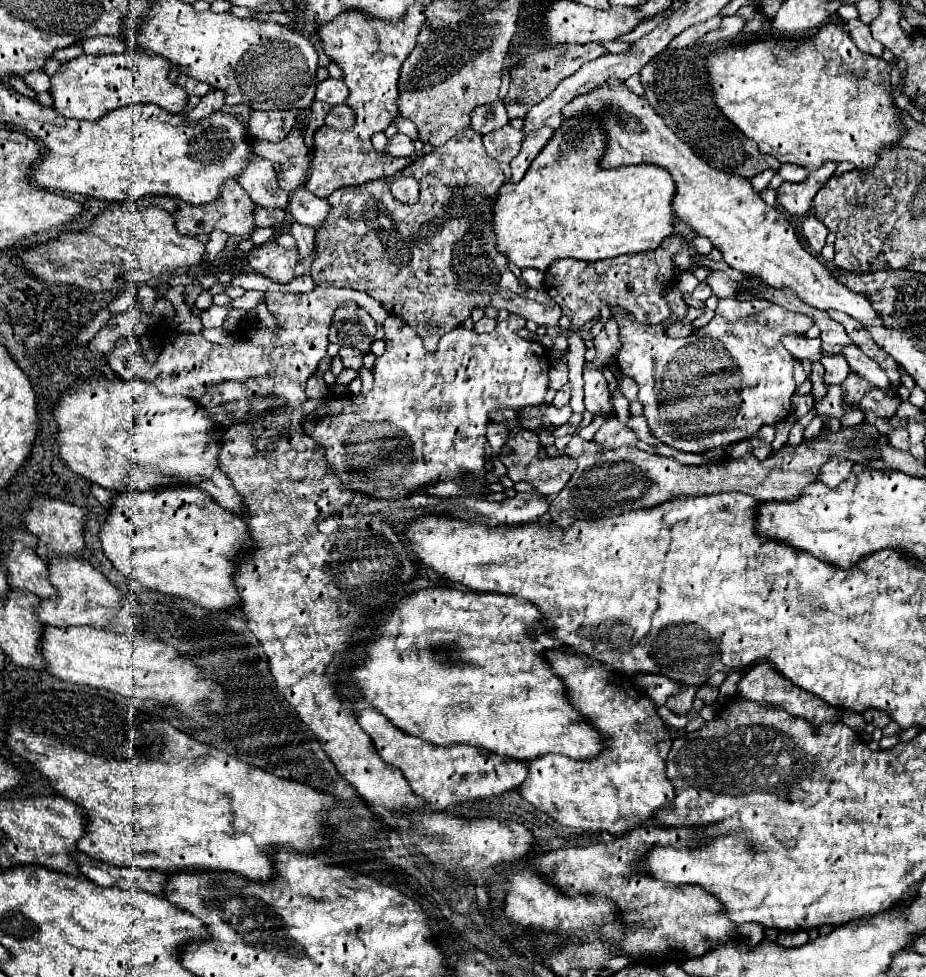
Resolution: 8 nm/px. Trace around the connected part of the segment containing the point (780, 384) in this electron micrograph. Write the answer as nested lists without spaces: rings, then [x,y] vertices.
[[[719,300],[715,318],[695,330],[687,338],[669,338],[663,334],[663,326],[645,326],[625,320],[625,310],[615,306],[611,308],[621,336],[621,350],[617,356],[619,368],[625,376],[633,378],[639,386],[639,402],[645,408],[645,418],[651,432],[661,442],[687,453],[705,454],[711,450],[727,450],[739,440],[747,440],[761,426],[779,426],[791,412],[791,396],[795,394],[793,364],[797,358],[783,346],[781,338],[797,330],[805,334],[813,326],[809,316],[789,312],[783,306],[777,306],[767,300]]]

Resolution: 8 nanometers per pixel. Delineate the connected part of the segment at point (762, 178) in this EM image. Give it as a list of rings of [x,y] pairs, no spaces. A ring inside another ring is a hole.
[[[763,170],[761,174],[757,174],[755,178],[751,178],[751,184],[753,184],[753,188],[757,190],[757,192],[761,192],[763,188],[767,188],[767,184],[771,182],[771,178],[777,174],[777,170]]]

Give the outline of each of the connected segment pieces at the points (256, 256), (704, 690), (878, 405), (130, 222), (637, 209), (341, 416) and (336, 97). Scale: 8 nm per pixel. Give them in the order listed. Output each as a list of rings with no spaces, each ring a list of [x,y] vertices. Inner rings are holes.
[[[271,240],[245,252],[245,258],[255,272],[261,272],[275,282],[287,284],[293,280],[293,270],[297,266],[297,248],[285,250]]]
[[[703,684],[703,686],[697,688],[697,698],[701,698],[705,704],[713,704],[717,700],[717,696],[719,696],[719,688],[717,686]]]
[[[871,388],[855,408],[861,412],[875,412],[877,416],[891,418],[895,416],[897,406],[899,406],[897,398],[893,398],[891,394],[883,394],[879,388]]]
[[[140,200],[134,201],[107,206],[85,232],[63,234],[45,246],[19,252],[21,262],[43,282],[75,284],[91,292],[121,290],[127,282],[137,286],[157,282],[181,268],[207,262],[205,244],[181,236],[171,222],[171,214],[159,208],[139,208]]]
[[[583,114],[583,116],[571,116],[567,118],[551,136],[551,140],[543,146],[543,150],[539,152],[539,156],[533,160],[533,164],[529,166],[529,170],[525,172],[523,180],[517,184],[503,184],[503,190],[499,190],[499,198],[495,204],[495,218],[493,218],[493,226],[495,226],[495,234],[497,234],[497,246],[503,254],[507,254],[507,258],[511,262],[515,262],[519,268],[537,268],[537,270],[547,270],[547,266],[559,258],[575,258],[575,260],[603,260],[603,258],[615,258],[621,254],[635,254],[635,252],[645,252],[645,250],[655,250],[667,236],[673,234],[675,230],[675,212],[673,212],[673,194],[677,190],[673,176],[663,170],[663,166],[655,166],[655,164],[637,164],[637,166],[621,166],[621,168],[601,168],[601,158],[607,150],[607,132],[605,128],[599,124],[597,118],[593,118],[591,114]]]
[[[509,314],[509,318],[497,322],[495,330],[489,334],[477,334],[475,330],[457,326],[441,336],[437,352],[429,352],[417,332],[403,320],[389,316],[383,322],[387,352],[373,364],[373,390],[343,396],[343,404],[337,408],[331,404],[319,408],[315,420],[303,422],[305,434],[325,448],[329,468],[341,484],[353,492],[377,500],[399,500],[431,488],[441,480],[455,480],[465,490],[477,490],[475,494],[483,496],[483,490],[489,490],[485,484],[485,432],[491,422],[489,412],[499,408],[519,410],[545,402],[549,350],[543,344],[529,342],[517,334],[525,328],[525,322],[523,316]]]
[[[327,78],[327,80],[317,84],[317,96],[315,98],[335,106],[335,104],[343,104],[347,100],[347,94],[349,94],[349,88],[343,80]]]

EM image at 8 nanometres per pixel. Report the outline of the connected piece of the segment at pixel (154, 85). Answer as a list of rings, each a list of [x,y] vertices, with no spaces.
[[[129,50],[123,54],[109,56],[79,56],[61,66],[61,70],[51,76],[53,108],[67,118],[77,120],[99,120],[103,114],[131,106],[131,104],[157,104],[171,114],[181,114],[187,108],[187,94],[183,86],[169,80],[171,62],[153,52]]]

